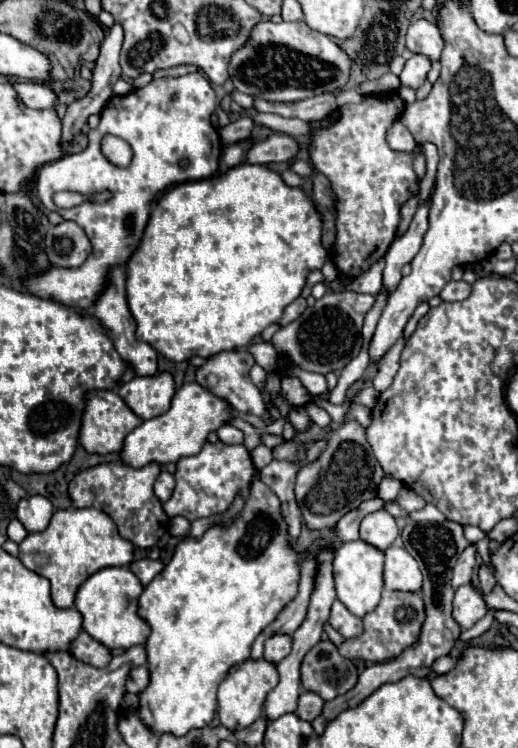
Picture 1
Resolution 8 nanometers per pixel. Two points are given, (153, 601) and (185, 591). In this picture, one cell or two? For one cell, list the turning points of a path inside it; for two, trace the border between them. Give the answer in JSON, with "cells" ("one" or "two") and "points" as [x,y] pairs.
{"cells":"one","points":[[157,606],[170,595]]}

